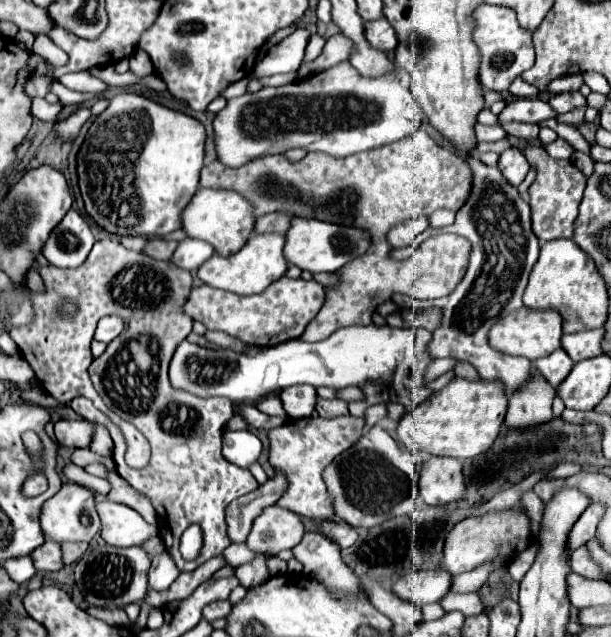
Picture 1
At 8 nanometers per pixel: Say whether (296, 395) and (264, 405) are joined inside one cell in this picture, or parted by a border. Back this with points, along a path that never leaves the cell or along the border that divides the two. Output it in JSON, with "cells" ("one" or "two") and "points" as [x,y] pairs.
{"cells":"two","points":[[279,394],[281,402],[283,403],[283,408],[287,411],[288,419]]}

